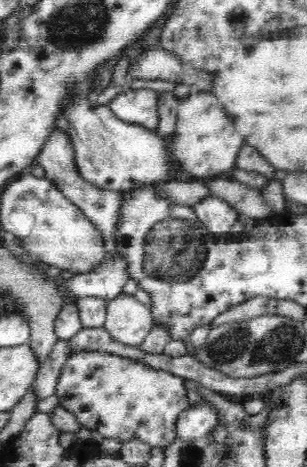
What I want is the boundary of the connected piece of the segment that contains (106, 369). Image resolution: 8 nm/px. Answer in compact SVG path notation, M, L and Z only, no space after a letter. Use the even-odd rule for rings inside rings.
M75 351L59 374L55 394L60 406L75 414L82 426L97 430L104 438L117 438L121 443L139 439L152 447L165 448L178 437L175 430L177 417L190 406L187 391L184 379L170 372L105 352Z

